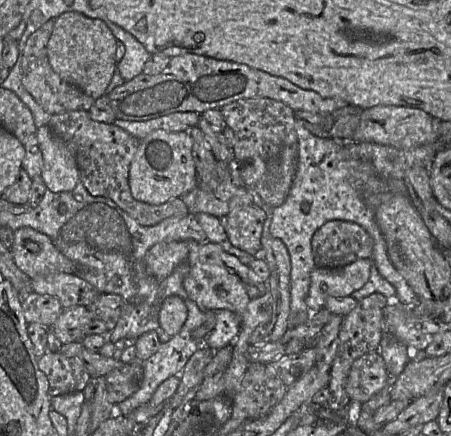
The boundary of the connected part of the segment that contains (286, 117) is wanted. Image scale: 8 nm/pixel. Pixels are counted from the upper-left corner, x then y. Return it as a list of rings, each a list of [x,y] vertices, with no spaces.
[[[269,98],[240,99],[219,110],[226,126],[234,132],[235,143],[232,154],[234,161],[238,164],[243,164],[253,158],[273,160],[279,156],[285,146],[297,143],[294,111],[281,101]]]

